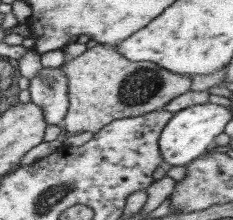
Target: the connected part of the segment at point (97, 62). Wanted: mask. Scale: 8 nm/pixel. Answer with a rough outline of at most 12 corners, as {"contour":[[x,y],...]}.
{"contour":[[110,44],[67,57],[64,131],[162,109],[191,76]]}

